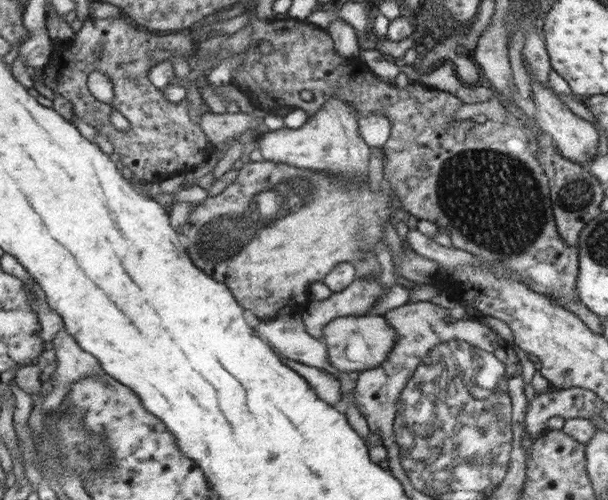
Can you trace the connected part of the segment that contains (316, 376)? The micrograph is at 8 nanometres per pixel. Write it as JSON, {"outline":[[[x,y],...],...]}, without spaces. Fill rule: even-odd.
{"outline":[[[277,353],[281,362],[290,364],[290,367],[298,373],[299,376],[305,377],[307,384],[314,389],[314,392],[322,398],[330,406],[338,407],[340,402],[340,390],[339,390],[339,379],[321,370],[320,368],[313,368],[311,366],[305,366],[299,364],[294,360],[288,362],[288,358],[284,358]]]}

